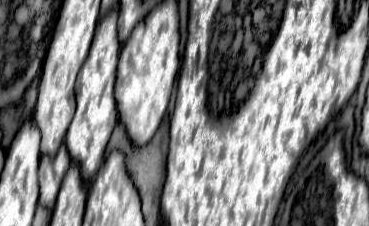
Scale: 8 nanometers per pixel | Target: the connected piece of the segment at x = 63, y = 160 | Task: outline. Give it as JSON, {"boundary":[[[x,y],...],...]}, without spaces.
{"boundary":[[[63,146],[63,150],[59,150],[59,154],[55,154],[55,158],[43,158],[39,160],[39,186],[41,186],[41,196],[39,202],[43,206],[47,206],[49,210],[55,204],[61,180],[69,168],[71,156],[67,154],[67,148]]]}

